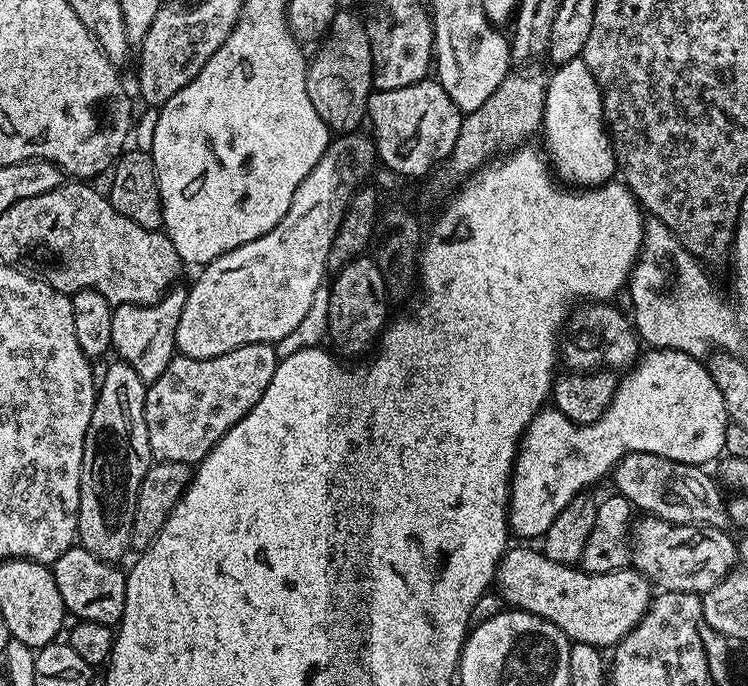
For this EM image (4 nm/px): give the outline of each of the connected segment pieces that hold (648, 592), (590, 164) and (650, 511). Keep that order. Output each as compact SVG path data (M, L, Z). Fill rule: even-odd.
M509 547L496 567L495 591L505 605L529 612L562 630L569 641L611 649L646 614L652 603L654 585L635 567L606 574L586 572L579 566L559 564L532 548Z
M584 59L559 65L548 78L542 125L547 159L561 181L572 186L599 186L617 175L616 152L604 123L604 99Z
M658 454L621 455L615 461L610 480L616 483L615 491L632 503L633 509L649 516L657 516L668 524L702 524L706 528L729 527L728 505L721 485L707 476L699 464L683 464ZM641 508L641 509L640 509Z

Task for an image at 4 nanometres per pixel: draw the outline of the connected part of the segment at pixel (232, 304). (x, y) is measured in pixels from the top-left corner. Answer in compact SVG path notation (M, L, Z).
M359 131L340 134L329 143L328 149L322 154L322 158L318 158L318 166L314 166L314 170L310 170L310 174L306 174L306 178L298 186L298 190L294 190L294 198L290 202L290 210L286 210L282 222L278 222L278 226L274 226L274 230L262 234L262 238L254 238L254 242L246 242L246 246L238 246L234 250L220 255L199 271L201 273L198 278L188 288L186 304L183 306L181 317L178 318L176 351L179 355L189 356L190 358L218 358L222 354L230 354L230 350L238 350L247 344L270 344L275 346L279 340L286 338L286 334L291 334L298 327L298 322L302 322L302 318L310 311L310 302L314 302L316 291L325 283L324 272L327 273L329 271L328 255L330 254L330 246L338 234L338 226L342 226L342 214L346 214L350 198L355 194L357 188L367 181L364 179L371 174L372 163L376 164L378 160L377 148L373 137L368 134L366 136L360 135Z

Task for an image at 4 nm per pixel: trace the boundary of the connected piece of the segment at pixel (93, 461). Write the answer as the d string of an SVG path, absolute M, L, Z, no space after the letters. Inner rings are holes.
M115 363L99 381L96 405L86 430L76 527L79 547L109 562L119 561L119 556L129 551L138 486L142 486L146 470L154 463L144 413L146 382L134 374L129 364Z

